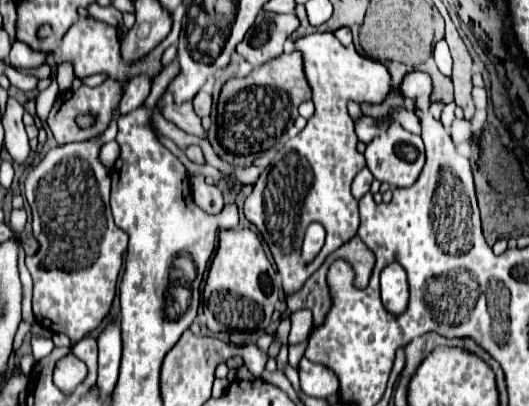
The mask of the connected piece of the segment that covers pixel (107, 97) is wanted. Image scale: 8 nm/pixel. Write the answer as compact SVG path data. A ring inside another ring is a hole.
M112 79L104 81L98 87L86 87L84 85L84 87L76 89L76 91L60 93L54 107L52 107L52 111L50 111L50 115L48 115L48 125L50 125L58 145L72 143L72 141L84 141L84 139L92 139L92 137L100 135L100 131L104 131L104 127L108 127L110 111L118 105L118 99L120 99L120 87ZM80 115L94 117L94 123L88 125L88 127L80 127L78 121L76 121Z

